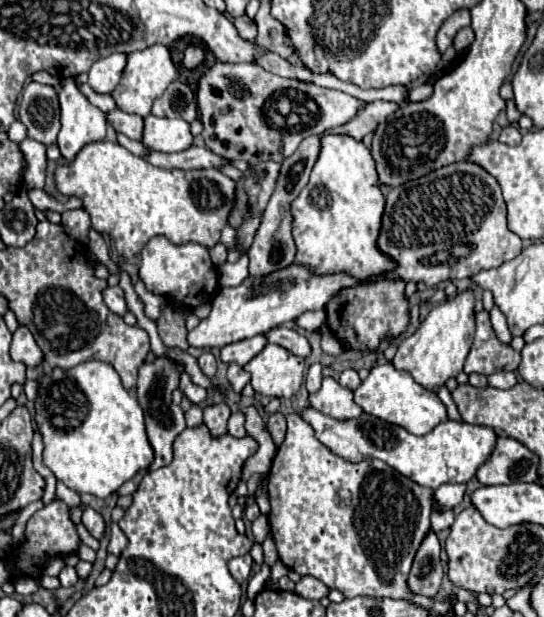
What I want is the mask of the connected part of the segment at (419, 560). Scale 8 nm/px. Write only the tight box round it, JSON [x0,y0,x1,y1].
[408,530,442,596]

